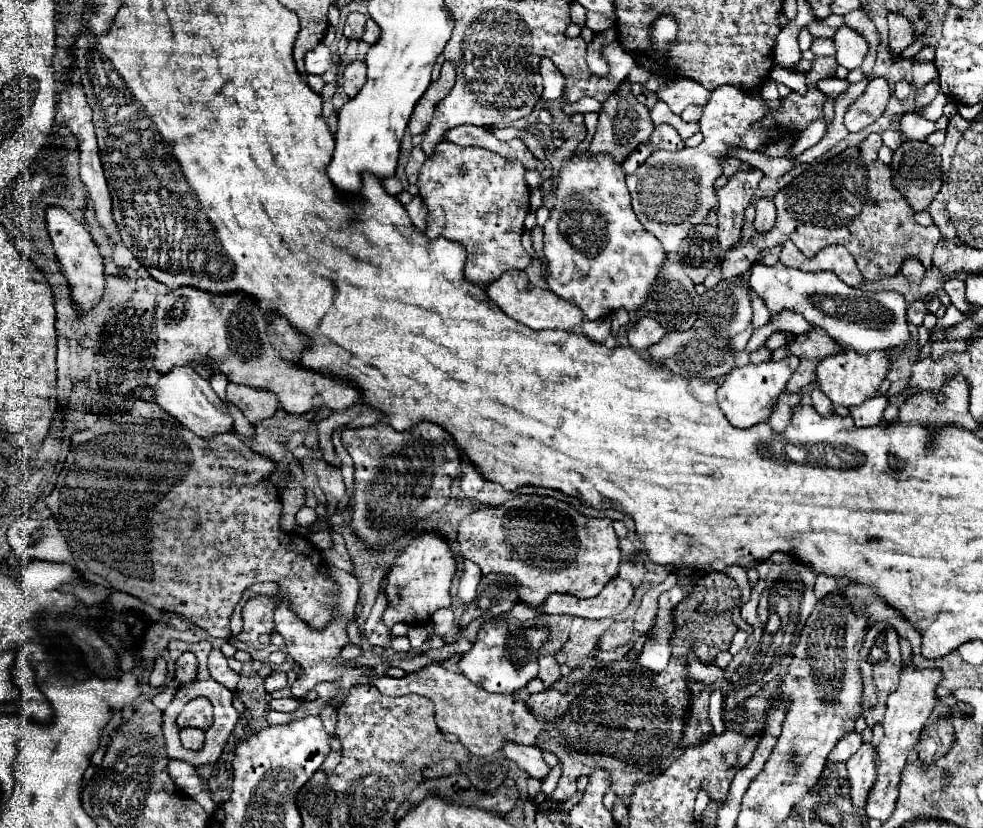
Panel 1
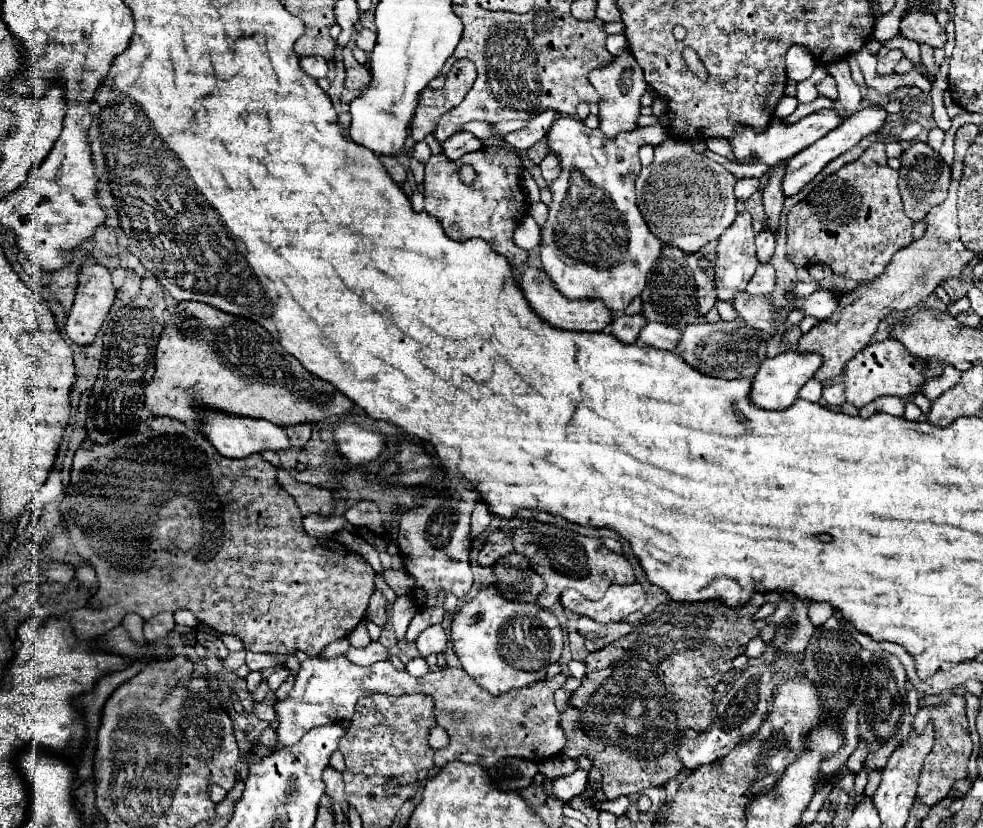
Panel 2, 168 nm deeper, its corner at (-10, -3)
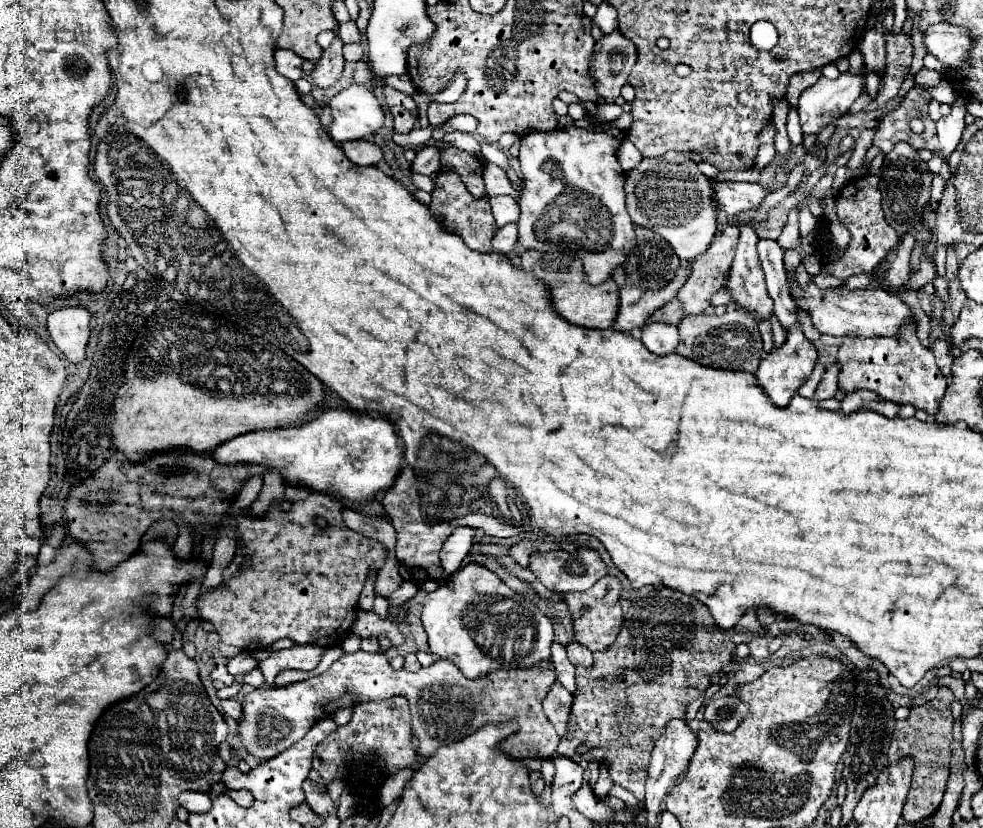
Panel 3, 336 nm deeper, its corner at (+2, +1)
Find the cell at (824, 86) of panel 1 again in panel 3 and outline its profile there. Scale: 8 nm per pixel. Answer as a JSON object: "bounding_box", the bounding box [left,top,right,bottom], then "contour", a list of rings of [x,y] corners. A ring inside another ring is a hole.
{"bounding_box":[788,108,802,146],"contour":[[[792,108],[790,114],[788,114],[788,136],[790,136],[790,142],[794,146],[798,146],[802,142],[802,130],[800,130],[800,120],[798,120],[798,112]]]}

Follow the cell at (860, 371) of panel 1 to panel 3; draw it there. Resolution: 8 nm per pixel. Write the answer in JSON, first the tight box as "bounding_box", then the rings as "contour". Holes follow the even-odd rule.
{"bounding_box":[838,322,948,418],"contour":[[[914,322],[902,324],[902,336],[896,338],[846,336],[838,350],[838,362],[842,364],[840,390],[844,390],[846,394],[858,388],[866,388],[896,404],[912,404],[932,418],[938,412],[940,400],[944,398],[948,386],[946,378],[934,362],[934,354],[920,344]]]}

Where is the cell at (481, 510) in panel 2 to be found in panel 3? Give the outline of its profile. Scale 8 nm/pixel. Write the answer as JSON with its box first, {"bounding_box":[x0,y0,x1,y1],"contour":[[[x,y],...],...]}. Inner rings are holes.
{"bounding_box":[440,528,472,576],"contour":[[[456,528],[450,540],[446,540],[446,544],[440,550],[440,568],[442,572],[446,572],[446,576],[454,574],[462,566],[472,548],[472,538],[472,528]]]}

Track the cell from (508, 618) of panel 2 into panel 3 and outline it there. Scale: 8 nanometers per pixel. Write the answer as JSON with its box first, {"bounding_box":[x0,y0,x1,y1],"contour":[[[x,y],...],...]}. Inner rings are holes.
{"bounding_box":[414,562,554,678],"contour":[[[468,562],[458,572],[450,576],[444,584],[438,586],[436,592],[418,592],[414,596],[422,604],[422,626],[428,634],[430,652],[454,662],[466,678],[478,678],[492,670],[506,670],[506,668],[528,668],[538,664],[540,660],[550,660],[550,646],[554,640],[552,622],[544,616],[536,604],[530,600],[514,600],[512,590],[488,568]]]}

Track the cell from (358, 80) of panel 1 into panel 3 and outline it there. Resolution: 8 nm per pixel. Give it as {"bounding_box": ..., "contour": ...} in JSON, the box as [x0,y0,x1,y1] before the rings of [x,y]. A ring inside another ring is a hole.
{"bounding_box":[310,38,344,90],"contour":[[[334,38],[330,48],[326,48],[322,52],[320,60],[314,64],[314,70],[310,72],[310,76],[312,76],[312,84],[316,88],[328,90],[328,88],[332,88],[340,80],[342,70],[344,70],[342,46],[344,46],[344,42],[340,38]]]}

